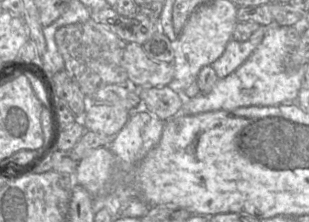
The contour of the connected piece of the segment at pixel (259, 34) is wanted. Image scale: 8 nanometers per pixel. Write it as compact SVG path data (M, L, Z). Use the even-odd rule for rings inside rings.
M260 26L247 41L231 40L223 54L211 65L218 78L223 79L238 69L259 46L265 32L266 26Z

